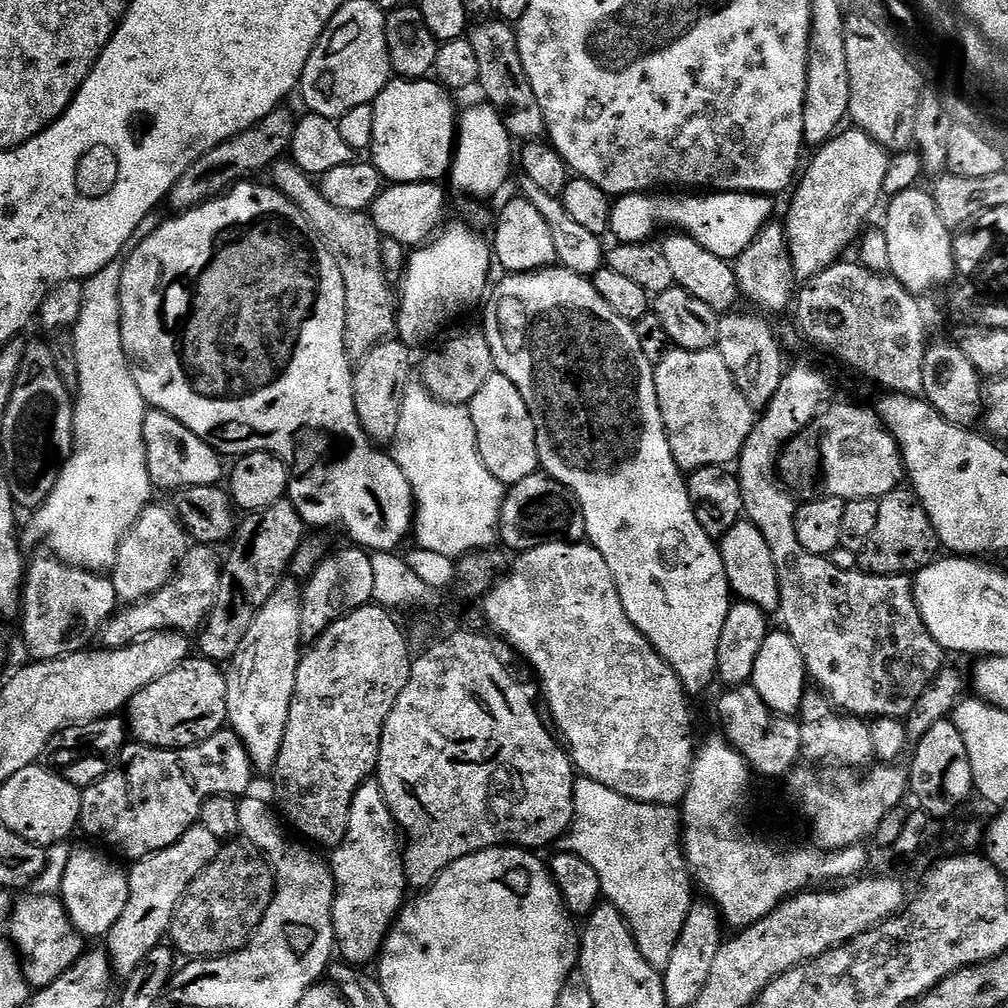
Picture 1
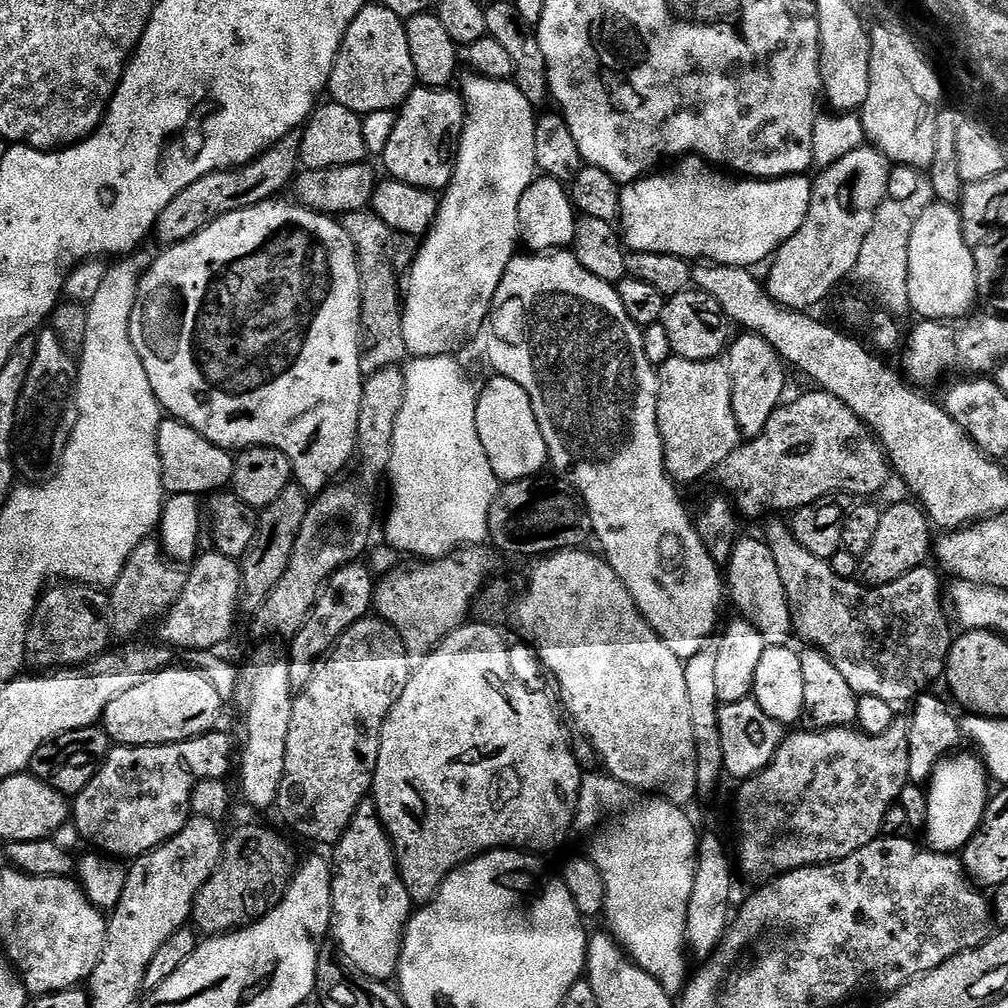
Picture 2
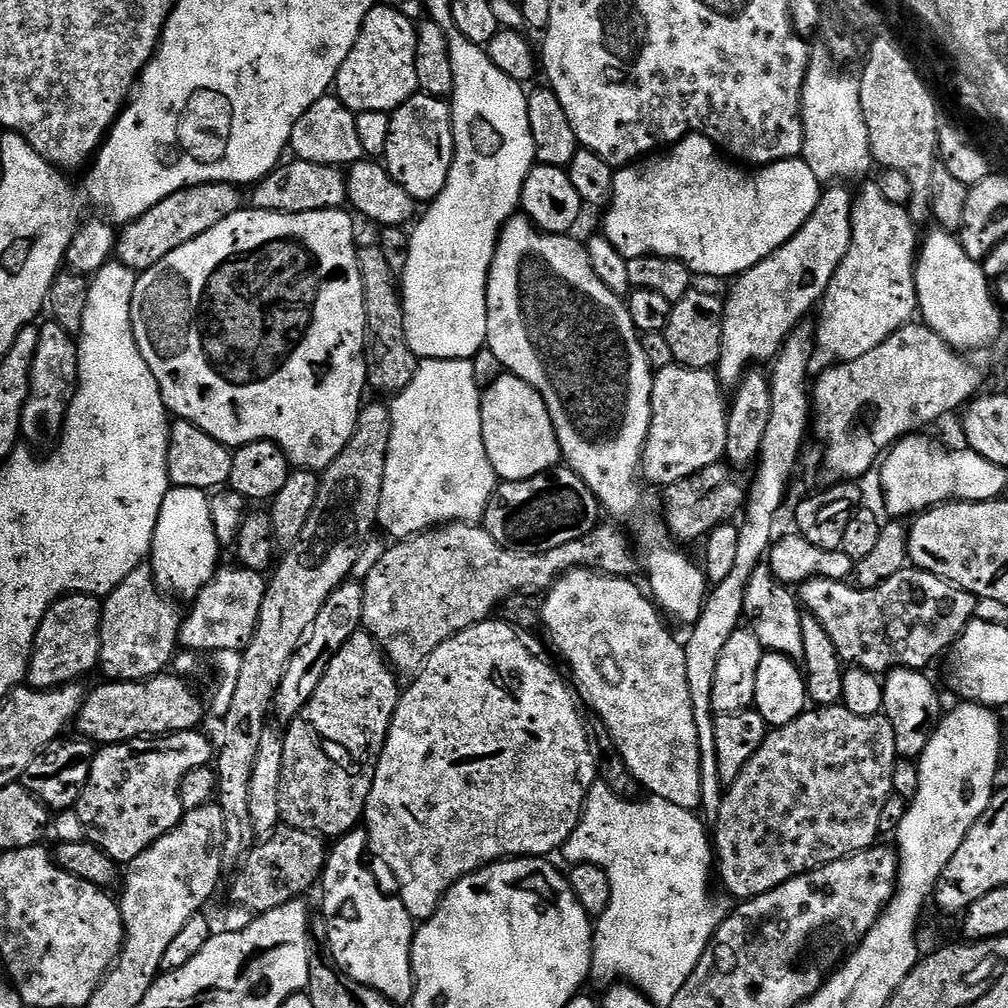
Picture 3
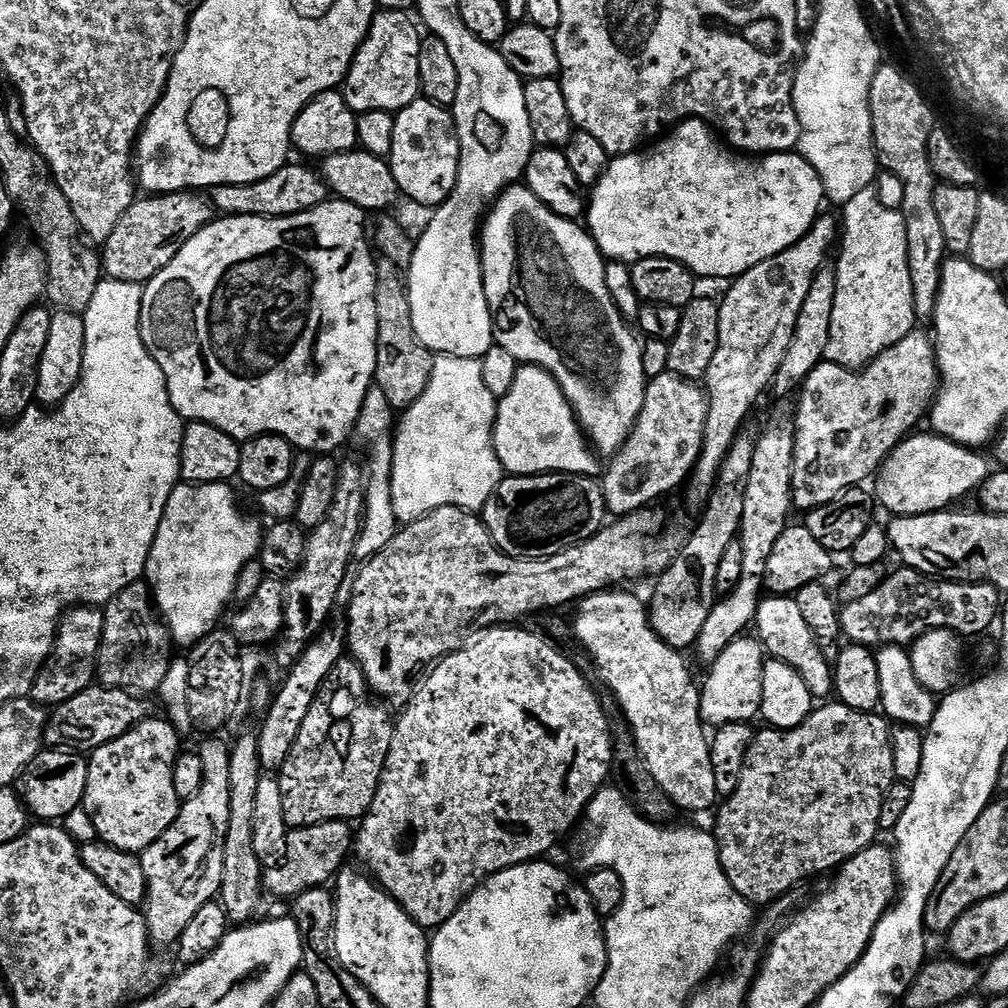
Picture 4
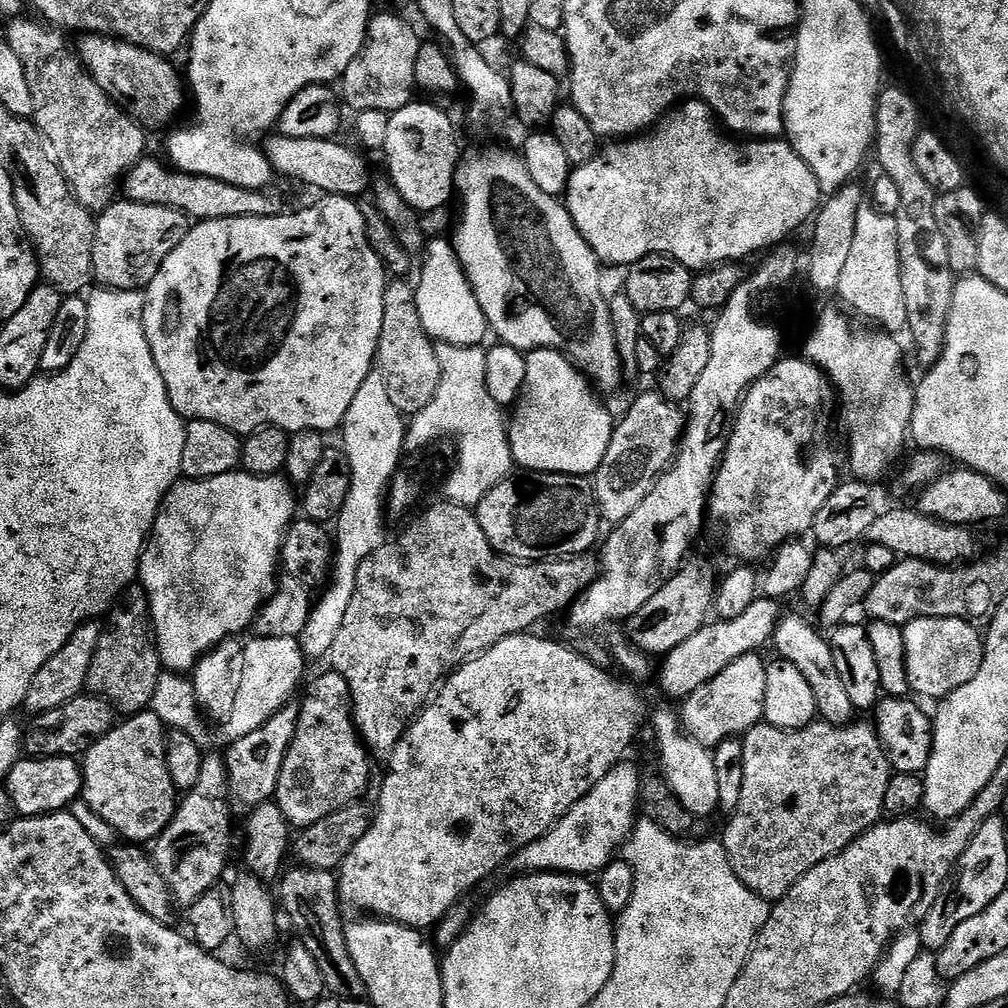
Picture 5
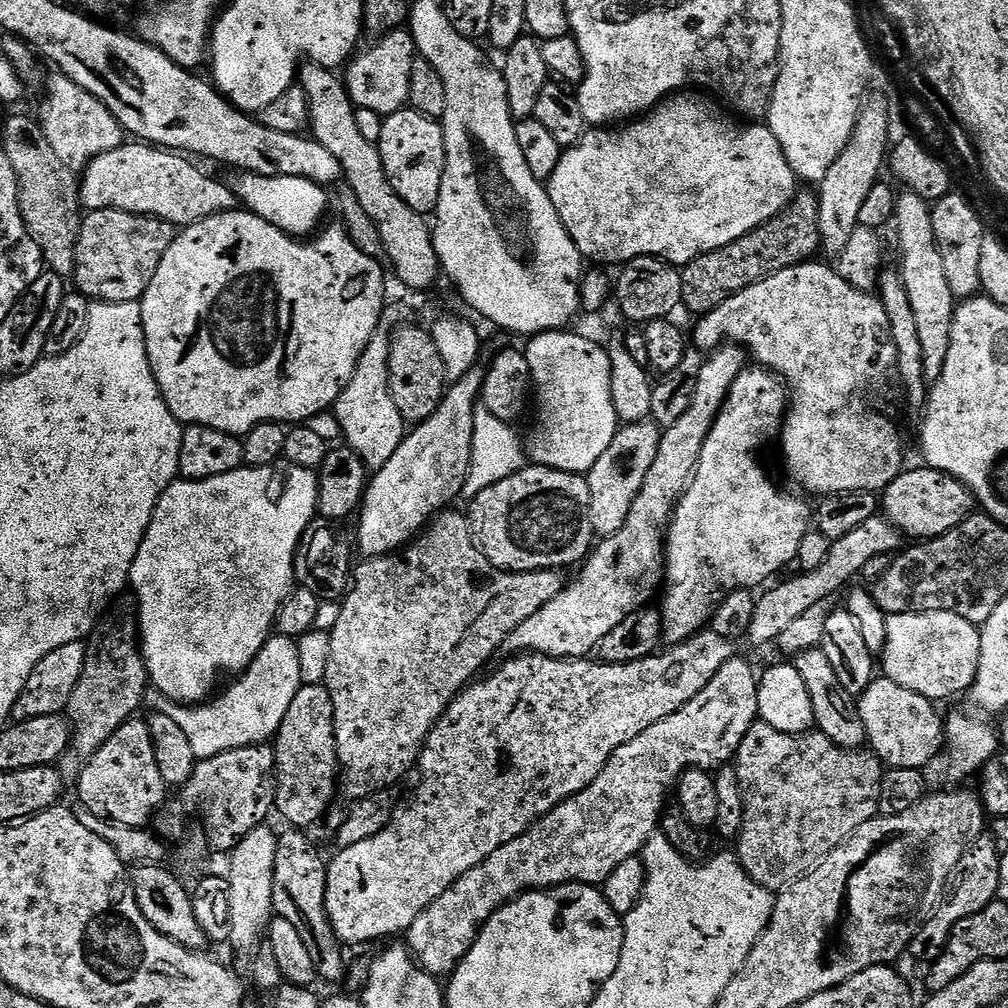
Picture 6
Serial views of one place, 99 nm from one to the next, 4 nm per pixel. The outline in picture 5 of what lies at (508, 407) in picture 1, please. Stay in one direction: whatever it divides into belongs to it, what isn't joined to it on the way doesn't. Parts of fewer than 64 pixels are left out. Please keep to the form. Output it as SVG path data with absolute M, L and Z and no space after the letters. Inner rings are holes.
M534 348L525 355L526 376L519 399L514 404L516 413L507 421L508 441L512 459L529 472L561 472L567 476L591 477L602 466L614 427L614 416L599 400L593 381L589 380L562 352L552 348Z

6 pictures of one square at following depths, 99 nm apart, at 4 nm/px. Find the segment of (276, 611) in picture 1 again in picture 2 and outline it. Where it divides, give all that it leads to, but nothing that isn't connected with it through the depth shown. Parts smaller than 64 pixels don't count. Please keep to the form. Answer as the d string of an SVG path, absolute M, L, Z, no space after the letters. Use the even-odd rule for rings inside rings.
M260 648L252 656L252 661L248 665L239 669L239 680L236 686L236 695L234 704L240 707L240 712L244 715L244 749L238 752L238 772L240 768L240 788L238 784L238 792L244 795L244 800L252 808L272 808L278 798L278 790L282 786L282 778L286 774L286 738L290 735L290 714L292 713L292 702L294 699L294 689L290 682L290 666L287 659L282 655L279 656L272 648Z

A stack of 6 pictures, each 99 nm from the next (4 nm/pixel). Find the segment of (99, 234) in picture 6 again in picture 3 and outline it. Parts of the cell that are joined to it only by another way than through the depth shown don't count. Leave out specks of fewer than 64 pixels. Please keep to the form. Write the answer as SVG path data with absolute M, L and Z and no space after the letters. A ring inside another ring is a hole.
M199 184L170 194L170 198L146 210L146 214L131 224L123 225L116 241L115 259L120 259L123 267L137 274L153 268L162 262L162 258L166 258L166 254L178 250L178 246L186 246L186 242L206 234L206 230L230 218L230 214L241 211L245 207L246 196L240 192L243 191L234 184Z

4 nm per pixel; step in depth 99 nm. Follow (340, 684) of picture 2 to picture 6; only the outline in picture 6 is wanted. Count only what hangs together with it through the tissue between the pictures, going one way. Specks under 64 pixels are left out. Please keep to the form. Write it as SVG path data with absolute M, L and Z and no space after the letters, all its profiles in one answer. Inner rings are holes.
M323 683L304 684L298 690L298 694L294 694L294 702L290 702L290 710L286 712L285 718L281 722L280 728L274 737L274 747L276 749L276 806L275 811L281 812L286 819L289 820L291 827L296 830L312 830L312 827L323 818L328 812L328 807L332 804L336 792L338 796L338 773L340 772L340 759L336 753L336 731L334 730L334 702L330 698L327 688Z

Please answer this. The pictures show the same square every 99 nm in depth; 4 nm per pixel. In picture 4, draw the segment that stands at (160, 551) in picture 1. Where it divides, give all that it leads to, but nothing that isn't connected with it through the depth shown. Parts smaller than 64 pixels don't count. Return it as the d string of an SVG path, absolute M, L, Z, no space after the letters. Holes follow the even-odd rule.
M144 582L126 586L126 590L119 592L107 604L103 609L103 614L104 633L102 634L100 653L96 659L96 680L105 688L135 690L140 694L148 694L144 692L159 693L162 678L166 678L166 670L170 670L170 662L174 659L174 652L172 652L174 641L152 599L152 589Z

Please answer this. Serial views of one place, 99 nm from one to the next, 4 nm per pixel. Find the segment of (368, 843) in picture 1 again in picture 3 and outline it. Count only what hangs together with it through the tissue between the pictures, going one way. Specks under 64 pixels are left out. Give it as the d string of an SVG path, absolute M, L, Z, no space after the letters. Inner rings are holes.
M363 827L353 828L331 845L322 877L322 923L328 927L326 947L332 951L333 965L344 975L370 990L378 990L380 996L397 1006L408 1006L416 989L412 973L412 939L416 928L402 901L395 895L387 896L380 889L375 874L368 869L367 860L370 860L370 849Z

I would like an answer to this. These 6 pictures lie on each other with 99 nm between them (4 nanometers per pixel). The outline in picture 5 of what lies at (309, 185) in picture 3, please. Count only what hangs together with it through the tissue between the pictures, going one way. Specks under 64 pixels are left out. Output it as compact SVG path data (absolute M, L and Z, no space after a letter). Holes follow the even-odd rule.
M145 158L131 168L122 181L122 192L127 199L143 204L157 204L184 212L193 221L221 220L222 218L266 218L285 211L284 196L263 188L244 188L219 180L217 176L195 176L177 172L163 159Z

